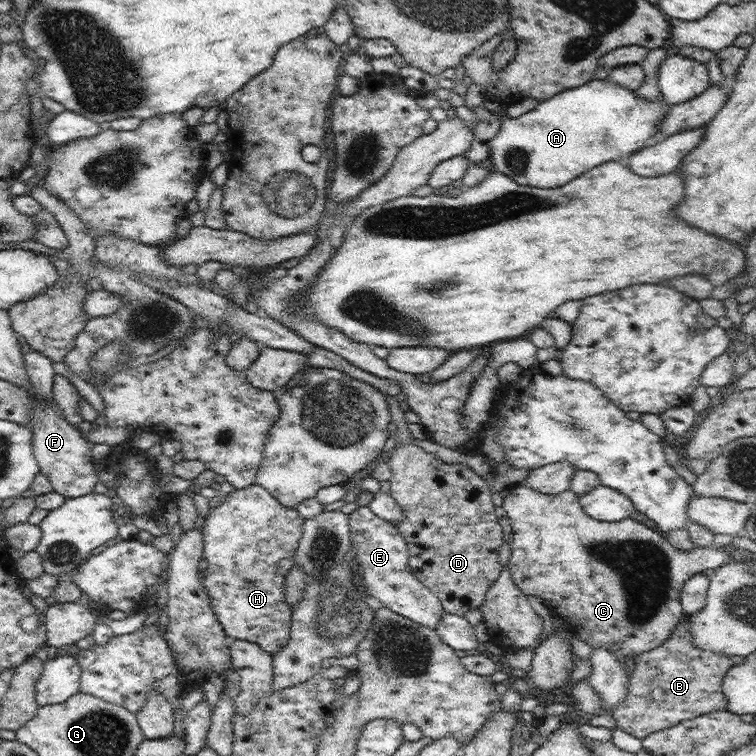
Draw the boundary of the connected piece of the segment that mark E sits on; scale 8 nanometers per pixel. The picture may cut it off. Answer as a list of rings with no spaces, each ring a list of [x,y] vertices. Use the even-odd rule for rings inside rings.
[[[360,506],[349,514],[351,542],[354,543],[356,556],[355,568],[362,573],[362,589],[381,602],[381,606],[413,620],[415,623],[436,629],[445,613],[438,597],[417,576],[409,566],[409,548],[400,531],[387,520],[374,514],[372,509]]]

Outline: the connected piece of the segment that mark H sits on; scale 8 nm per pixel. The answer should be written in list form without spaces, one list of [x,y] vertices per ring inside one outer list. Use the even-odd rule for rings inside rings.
[[[251,484],[246,488],[235,489],[227,495],[222,496],[222,501],[219,506],[212,507],[205,516],[205,521],[203,524],[203,558],[207,560],[208,567],[204,569],[204,577],[202,582],[208,596],[210,597],[210,604],[214,614],[218,617],[220,624],[223,626],[224,632],[228,637],[240,640],[249,640],[254,644],[258,644],[262,650],[268,652],[270,655],[278,653],[279,649],[286,646],[287,640],[290,638],[291,633],[291,614],[292,611],[289,609],[289,604],[285,599],[285,578],[290,572],[290,569],[295,563],[295,554],[297,548],[299,547],[299,540],[303,535],[303,524],[305,518],[300,516],[298,511],[294,508],[288,508],[284,504],[280,504],[276,500],[275,496],[272,496],[265,488],[262,488],[259,484]]]

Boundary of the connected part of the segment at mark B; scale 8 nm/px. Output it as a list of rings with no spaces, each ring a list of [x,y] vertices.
[[[689,619],[681,620],[659,648],[642,653],[630,665],[628,693],[609,715],[620,729],[642,740],[653,732],[671,728],[682,720],[689,720],[710,712],[727,709],[722,684],[733,666],[728,655],[710,653],[694,645]]]

